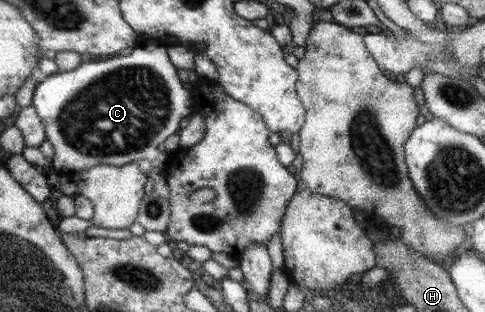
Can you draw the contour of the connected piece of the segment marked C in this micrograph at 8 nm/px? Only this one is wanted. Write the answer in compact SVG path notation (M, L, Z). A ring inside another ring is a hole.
M147 43L145 46L133 47L131 53L127 55L110 56L109 59L99 59L99 61L81 62L75 69L64 72L57 71L55 74L46 76L43 81L36 83L33 91L31 106L35 108L43 129L46 133L46 140L53 147L53 159L51 161L52 168L59 175L66 175L67 173L79 171L83 167L91 167L91 165L113 165L119 167L126 163L133 162L140 159L147 159L151 163L151 168L162 171L170 155L161 149L161 144L169 135L173 135L179 130L179 121L183 117L187 117L195 112L193 106L194 102L191 99L190 91L183 89L183 84L175 73L176 68L169 62L167 53L165 53L166 46L161 46L159 43Z

